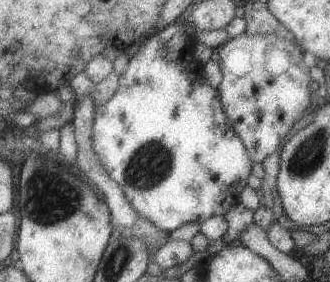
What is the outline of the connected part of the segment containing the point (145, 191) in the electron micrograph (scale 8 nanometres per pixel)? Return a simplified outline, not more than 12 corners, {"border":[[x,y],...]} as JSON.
{"border":[[184,17],[141,44],[94,151],[170,233],[254,167]]}

